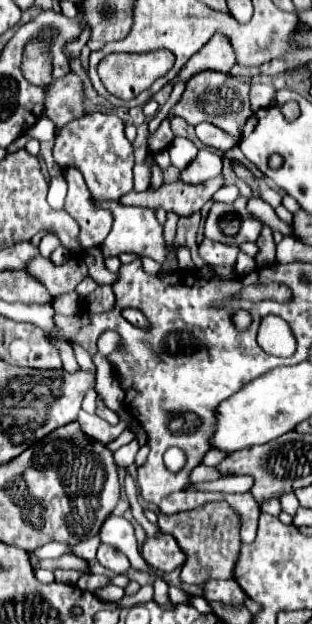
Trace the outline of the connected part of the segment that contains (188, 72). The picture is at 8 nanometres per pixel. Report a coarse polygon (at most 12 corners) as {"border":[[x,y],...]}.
{"border":[[216,34],[168,82],[186,84],[200,70],[230,74],[234,52]]}

